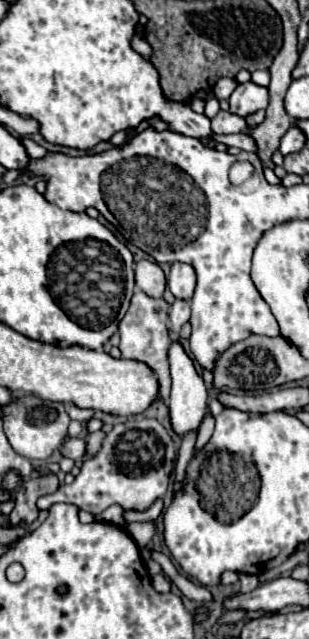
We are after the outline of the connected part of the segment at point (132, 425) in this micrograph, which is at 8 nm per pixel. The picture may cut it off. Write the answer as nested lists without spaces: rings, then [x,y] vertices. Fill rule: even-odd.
[[[128,419],[126,423],[118,423],[112,427],[112,431],[104,437],[102,449],[98,455],[84,461],[80,475],[70,485],[60,485],[56,493],[44,495],[38,499],[38,509],[48,509],[54,503],[72,503],[92,515],[98,515],[98,511],[108,509],[112,503],[118,503],[122,509],[134,509],[134,511],[146,511],[160,495],[168,491],[170,485],[170,473],[174,469],[174,441],[168,435],[168,431],[160,425],[156,419]]]

